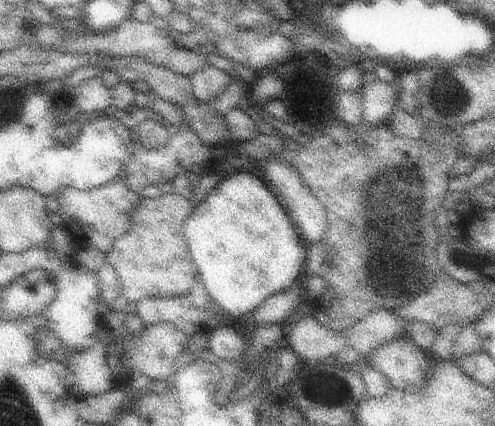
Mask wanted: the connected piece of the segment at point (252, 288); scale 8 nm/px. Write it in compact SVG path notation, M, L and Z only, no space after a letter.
M257 172L235 174L231 178L221 180L219 186L209 192L205 202L197 204L193 214L185 220L183 232L193 262L199 270L199 278L203 280L209 296L213 296L213 300L223 308L227 320L249 320L255 308L259 308L271 296L289 290L307 274L307 262L311 260L311 254L301 246L293 224L289 222L283 208L273 196L275 192Z

